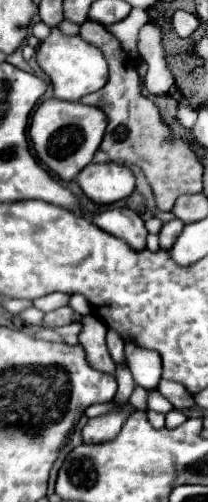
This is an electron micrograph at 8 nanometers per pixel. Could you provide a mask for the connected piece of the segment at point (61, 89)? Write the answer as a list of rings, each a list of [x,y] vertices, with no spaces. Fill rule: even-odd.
[[[53,28],[49,38],[41,40],[41,44],[35,50],[35,58],[39,68],[49,76],[53,86],[53,96],[57,100],[79,100],[87,94],[93,94],[101,90],[107,82],[107,62],[95,46],[83,42],[79,36],[65,36],[59,32],[59,28]]]

